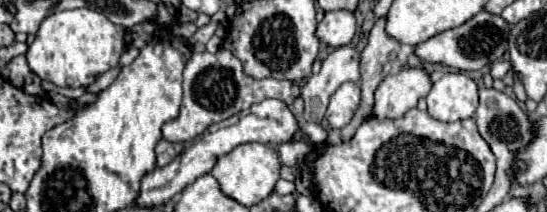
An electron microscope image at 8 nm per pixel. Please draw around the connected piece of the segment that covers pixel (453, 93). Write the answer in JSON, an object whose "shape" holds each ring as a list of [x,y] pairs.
{"shape":[[[449,72],[437,80],[427,94],[427,110],[441,122],[459,122],[475,114],[479,104],[477,84],[459,72]]]}

